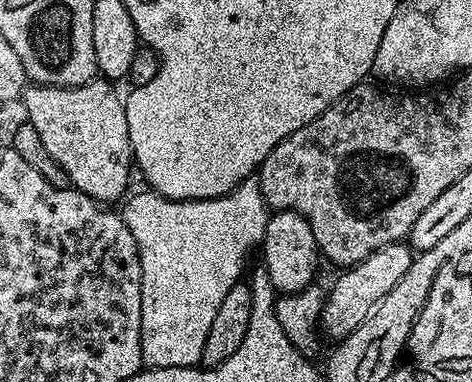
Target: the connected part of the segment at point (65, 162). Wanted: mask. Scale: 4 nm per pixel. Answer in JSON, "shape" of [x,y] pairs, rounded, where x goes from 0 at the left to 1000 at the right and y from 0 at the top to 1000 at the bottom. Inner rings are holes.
{"shape":[[[201,202],[189,217],[165,228],[102,228],[89,217],[70,217],[55,225],[49,251],[51,309],[83,346],[100,401],[108,401],[108,411],[117,411],[117,421],[133,432],[155,497],[176,503],[216,537],[239,537],[248,518],[254,524],[275,497],[278,387],[269,296],[263,257],[254,246],[248,251],[239,228],[246,225],[220,202]]]}

